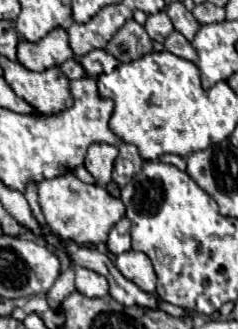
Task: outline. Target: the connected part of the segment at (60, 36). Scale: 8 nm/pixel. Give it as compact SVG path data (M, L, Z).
M63 28L51 30L45 38L33 44L19 40L19 46L17 46L17 60L33 72L43 72L51 66L59 66L71 56L73 52L69 48L67 32Z

